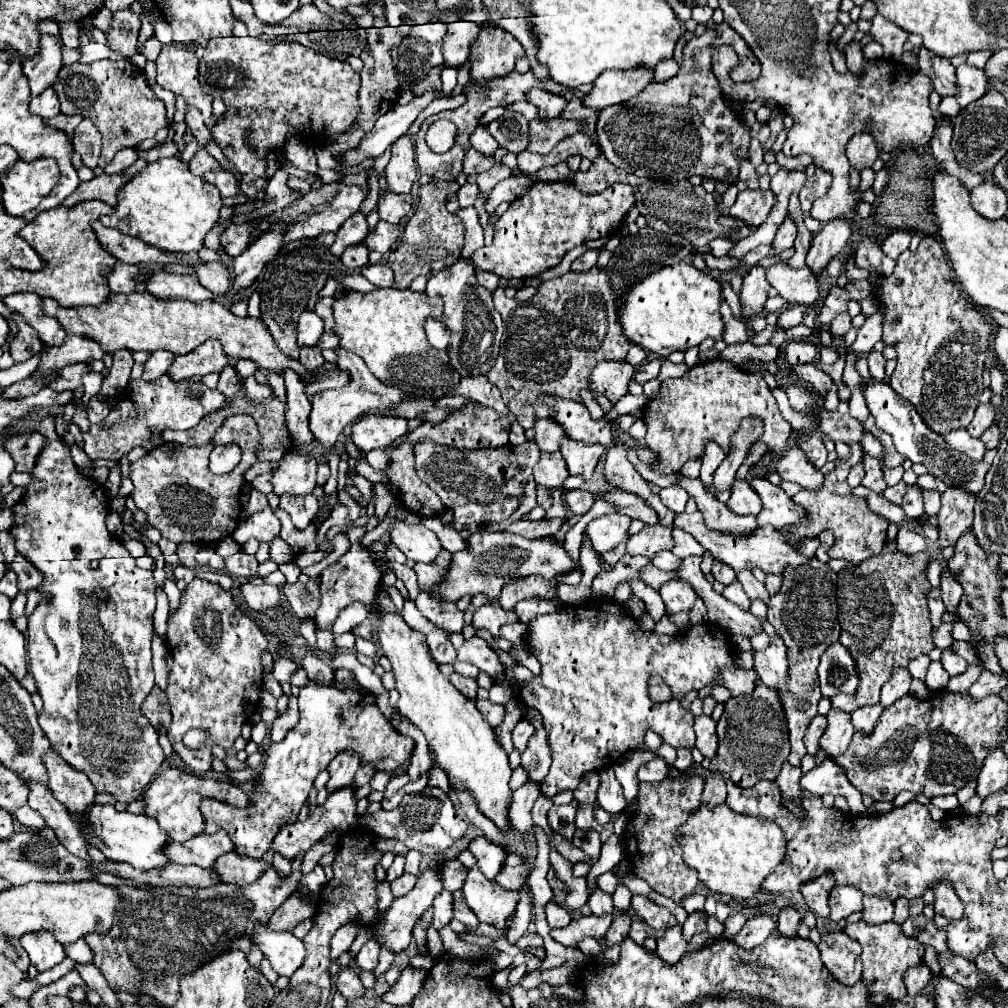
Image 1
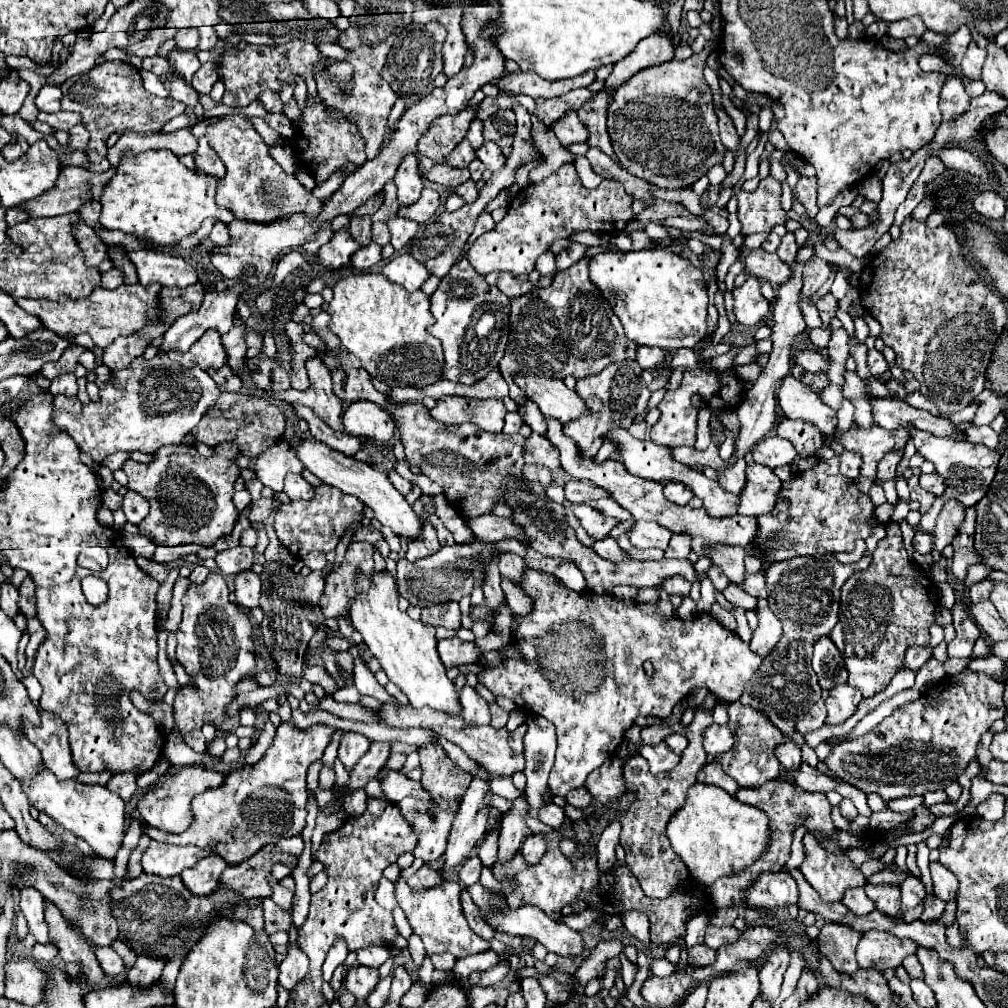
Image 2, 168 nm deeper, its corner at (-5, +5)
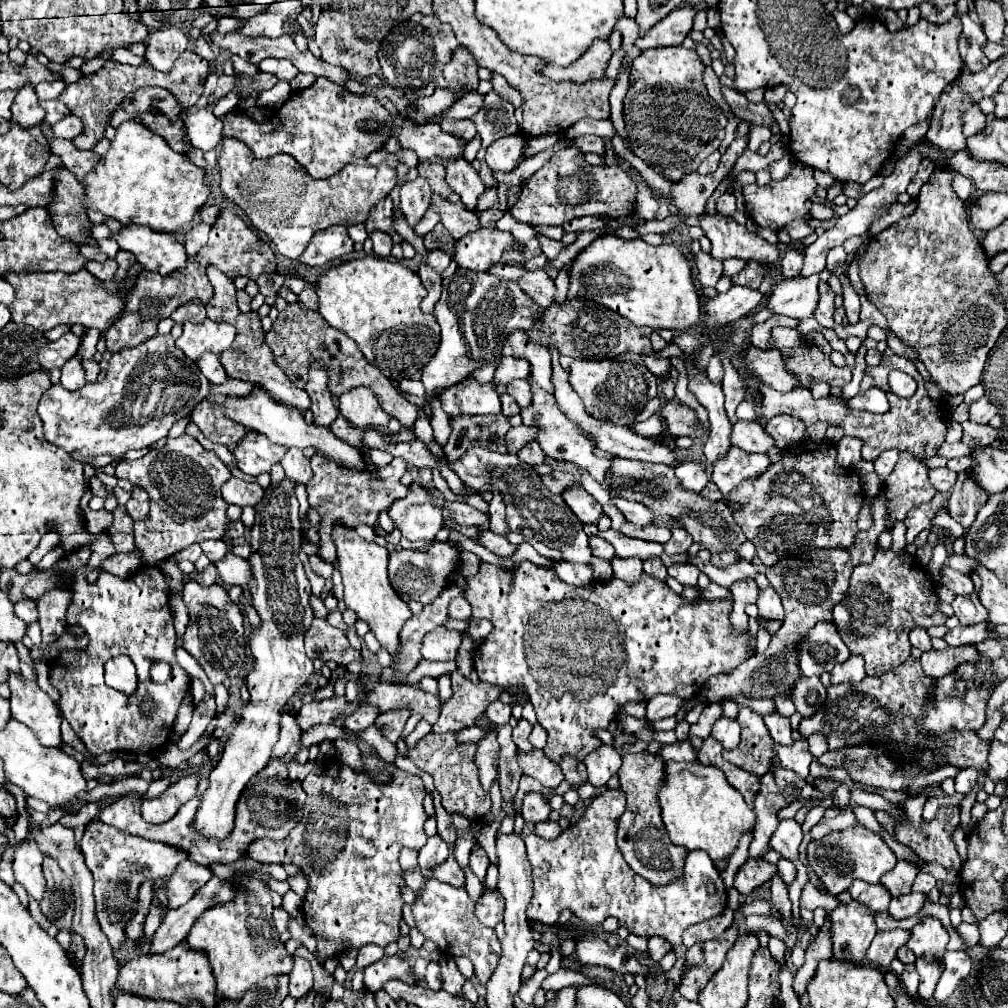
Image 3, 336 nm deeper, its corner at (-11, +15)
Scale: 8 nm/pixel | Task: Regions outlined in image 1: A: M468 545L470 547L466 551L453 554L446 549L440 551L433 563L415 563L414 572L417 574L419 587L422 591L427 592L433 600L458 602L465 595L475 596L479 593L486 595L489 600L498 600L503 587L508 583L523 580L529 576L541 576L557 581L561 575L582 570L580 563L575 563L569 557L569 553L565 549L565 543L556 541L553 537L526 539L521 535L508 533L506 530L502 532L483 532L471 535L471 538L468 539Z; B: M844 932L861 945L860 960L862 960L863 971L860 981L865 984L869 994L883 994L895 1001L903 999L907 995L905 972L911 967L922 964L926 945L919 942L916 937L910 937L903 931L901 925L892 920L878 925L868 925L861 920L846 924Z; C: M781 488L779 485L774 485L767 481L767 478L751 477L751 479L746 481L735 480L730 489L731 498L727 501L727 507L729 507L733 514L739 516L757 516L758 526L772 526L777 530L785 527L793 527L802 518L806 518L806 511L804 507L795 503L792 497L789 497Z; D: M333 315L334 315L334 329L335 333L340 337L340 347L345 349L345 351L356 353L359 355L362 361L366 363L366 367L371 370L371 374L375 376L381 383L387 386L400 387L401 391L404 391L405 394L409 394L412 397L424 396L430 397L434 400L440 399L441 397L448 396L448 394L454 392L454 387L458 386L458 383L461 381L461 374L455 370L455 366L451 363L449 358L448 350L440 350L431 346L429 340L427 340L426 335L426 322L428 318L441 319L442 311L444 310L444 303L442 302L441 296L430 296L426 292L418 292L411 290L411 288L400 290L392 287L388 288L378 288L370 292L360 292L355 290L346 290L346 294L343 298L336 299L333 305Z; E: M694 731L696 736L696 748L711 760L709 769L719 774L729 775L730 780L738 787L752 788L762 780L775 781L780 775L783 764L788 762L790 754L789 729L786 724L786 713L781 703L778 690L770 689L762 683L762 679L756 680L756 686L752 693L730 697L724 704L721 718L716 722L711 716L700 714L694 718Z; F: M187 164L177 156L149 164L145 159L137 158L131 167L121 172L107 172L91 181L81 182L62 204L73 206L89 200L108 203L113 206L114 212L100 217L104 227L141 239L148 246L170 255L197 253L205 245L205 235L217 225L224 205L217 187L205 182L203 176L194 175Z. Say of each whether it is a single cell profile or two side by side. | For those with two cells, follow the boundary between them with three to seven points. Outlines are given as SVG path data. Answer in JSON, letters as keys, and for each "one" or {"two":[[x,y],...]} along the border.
{"A":{"two":[[452,554],[448,570],[444,575],[445,579],[435,591],[440,599]]},"B":"one","C":{"two":[[749,480],[749,485],[762,503],[760,511],[755,515]]},"D":"one","E":{"two":[[716,722],[717,748],[712,759]]},"F":{"two":[[148,165],[138,172],[117,193],[117,202],[114,208]]}}

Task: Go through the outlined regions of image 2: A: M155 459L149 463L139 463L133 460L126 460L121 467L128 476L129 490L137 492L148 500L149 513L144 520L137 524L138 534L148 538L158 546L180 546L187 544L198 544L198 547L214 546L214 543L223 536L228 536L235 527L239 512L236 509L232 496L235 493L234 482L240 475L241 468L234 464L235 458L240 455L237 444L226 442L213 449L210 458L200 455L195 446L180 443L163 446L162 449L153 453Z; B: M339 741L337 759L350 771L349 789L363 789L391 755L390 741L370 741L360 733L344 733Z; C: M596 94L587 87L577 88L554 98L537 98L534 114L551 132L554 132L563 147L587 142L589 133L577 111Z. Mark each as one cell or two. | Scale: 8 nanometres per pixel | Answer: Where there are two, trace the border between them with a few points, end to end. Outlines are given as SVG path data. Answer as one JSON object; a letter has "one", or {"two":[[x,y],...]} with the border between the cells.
{"A":"one","B":{"two":[[371,741],[361,756],[351,771]]},"C":{"two":[[576,112],[568,111],[550,129]]}}

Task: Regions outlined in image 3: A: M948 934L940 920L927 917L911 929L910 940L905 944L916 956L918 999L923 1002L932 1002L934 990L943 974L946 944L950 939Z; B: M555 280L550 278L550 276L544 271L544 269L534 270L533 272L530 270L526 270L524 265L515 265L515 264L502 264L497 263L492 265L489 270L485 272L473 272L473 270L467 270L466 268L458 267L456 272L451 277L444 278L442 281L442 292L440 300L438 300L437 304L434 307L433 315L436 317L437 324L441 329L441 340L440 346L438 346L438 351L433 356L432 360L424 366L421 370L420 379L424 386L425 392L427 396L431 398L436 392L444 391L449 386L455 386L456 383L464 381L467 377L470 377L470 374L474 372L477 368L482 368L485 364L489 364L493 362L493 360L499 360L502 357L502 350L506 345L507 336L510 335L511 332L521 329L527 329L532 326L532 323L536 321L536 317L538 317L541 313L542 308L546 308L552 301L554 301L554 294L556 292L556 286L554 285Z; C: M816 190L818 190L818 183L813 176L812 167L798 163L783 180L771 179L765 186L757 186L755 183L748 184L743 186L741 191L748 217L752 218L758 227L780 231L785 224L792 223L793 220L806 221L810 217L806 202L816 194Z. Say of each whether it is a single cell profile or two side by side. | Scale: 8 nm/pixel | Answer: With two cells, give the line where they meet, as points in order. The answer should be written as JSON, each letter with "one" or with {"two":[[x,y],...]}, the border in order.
{"A":{"two":[[916,957],[920,956],[926,962],[938,962],[942,966]]},"B":{"two":[[487,271],[513,281],[541,308]]},"C":"one"}

